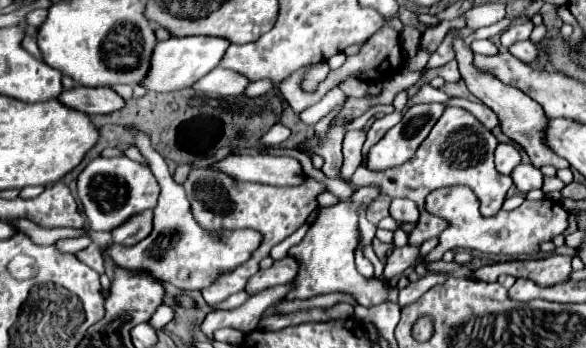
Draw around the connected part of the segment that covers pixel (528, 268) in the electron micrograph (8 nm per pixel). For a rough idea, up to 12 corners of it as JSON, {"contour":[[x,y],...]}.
{"contour":[[570,257],[502,261],[472,271],[496,281],[502,273],[540,287],[570,281]]}

